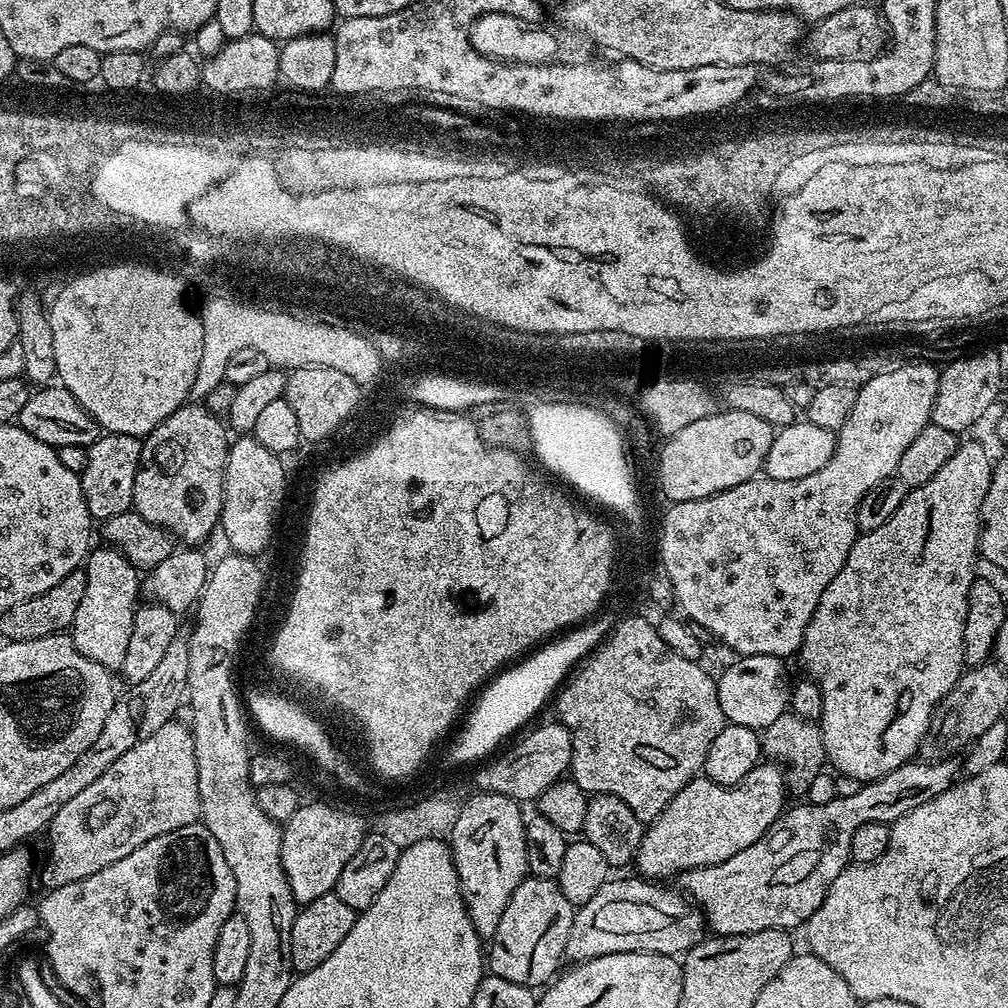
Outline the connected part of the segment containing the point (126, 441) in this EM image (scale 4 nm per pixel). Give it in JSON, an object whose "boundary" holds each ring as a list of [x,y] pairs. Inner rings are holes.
{"boundary":[[[110,432],[100,435],[93,444],[87,445],[86,466],[78,475],[93,521],[106,521],[132,508],[134,478],[140,469],[141,443],[139,436]]]}

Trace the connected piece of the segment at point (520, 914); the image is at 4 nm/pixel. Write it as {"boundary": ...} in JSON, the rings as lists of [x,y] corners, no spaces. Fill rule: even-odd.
{"boundary":[[[531,874],[525,876],[518,890],[510,894],[510,902],[506,902],[506,910],[502,910],[498,930],[490,937],[486,964],[491,975],[533,990],[547,985],[561,971],[560,963],[565,963],[575,913],[576,908],[566,902],[566,894],[560,892],[555,880],[543,880]]]}

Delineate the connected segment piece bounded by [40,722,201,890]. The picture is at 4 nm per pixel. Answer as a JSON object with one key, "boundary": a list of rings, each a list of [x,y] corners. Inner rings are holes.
{"boundary":[[[171,722],[162,726],[161,729],[154,731],[144,741],[138,742],[136,746],[130,747],[126,754],[122,754],[116,762],[114,762],[106,770],[100,778],[95,779],[83,790],[82,793],[75,795],[66,805],[62,806],[54,815],[52,823],[46,829],[46,836],[48,836],[48,865],[40,872],[40,880],[45,885],[45,889],[51,890],[58,886],[66,886],[75,880],[84,880],[90,874],[98,874],[98,870],[110,866],[110,862],[118,862],[118,858],[126,858],[126,854],[131,854],[133,850],[138,850],[138,846],[142,846],[146,842],[150,842],[150,838],[158,838],[162,834],[170,834],[174,830],[178,830],[182,826],[190,826],[197,823],[201,819],[200,811],[200,796],[199,796],[199,780],[198,780],[198,766],[195,762],[195,743],[192,740],[191,731],[187,727],[184,728],[177,722]]]}

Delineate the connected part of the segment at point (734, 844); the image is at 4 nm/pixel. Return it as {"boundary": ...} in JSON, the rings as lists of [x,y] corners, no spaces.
{"boundary":[[[772,762],[757,764],[750,770],[750,774],[746,774],[741,784],[729,788],[714,783],[703,774],[697,776],[682,786],[682,790],[678,790],[678,794],[674,794],[674,798],[664,807],[662,814],[645,827],[634,861],[635,867],[640,867],[639,875],[652,882],[660,882],[663,881],[663,876],[676,878],[691,868],[714,866],[718,862],[726,862],[726,858],[734,858],[738,850],[754,846],[758,838],[765,836],[772,823],[785,811],[784,792],[786,793],[785,773]]]}

